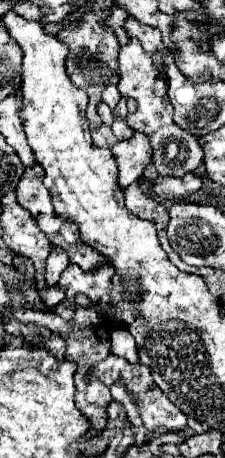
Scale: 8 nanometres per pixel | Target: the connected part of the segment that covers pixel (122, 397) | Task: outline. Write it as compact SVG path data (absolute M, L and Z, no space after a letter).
M112 386L110 392L112 392L112 398L124 406L124 410L126 410L126 414L128 414L128 420L130 420L132 424L140 426L142 422L140 422L140 418L138 418L138 414L136 414L136 406L134 406L132 396L128 394L128 390L126 390L124 386Z

